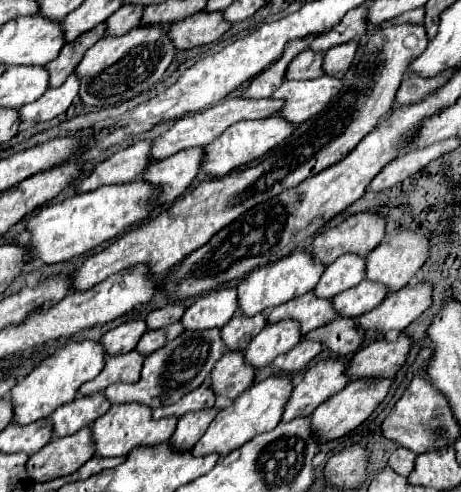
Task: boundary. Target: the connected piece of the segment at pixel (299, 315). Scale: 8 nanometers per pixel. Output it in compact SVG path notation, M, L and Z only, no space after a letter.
M305 293L305 297L297 297L293 301L287 301L287 305L279 305L275 307L269 317L267 317L267 325L275 325L283 319L293 319L299 323L301 327L301 335L327 325L329 321L333 321L335 311L329 299L319 299L313 297L311 293Z

